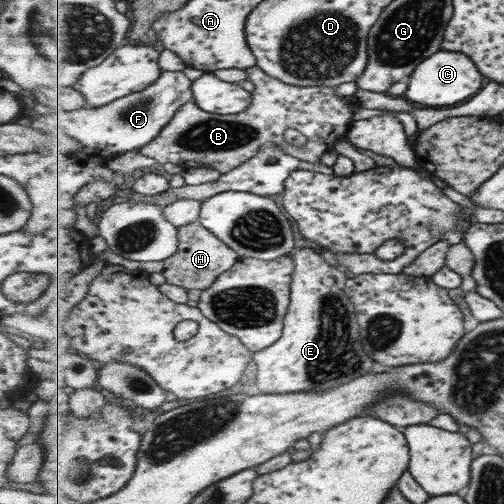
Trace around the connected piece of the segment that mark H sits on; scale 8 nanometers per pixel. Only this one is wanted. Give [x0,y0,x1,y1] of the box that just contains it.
[126,222,241,291]

